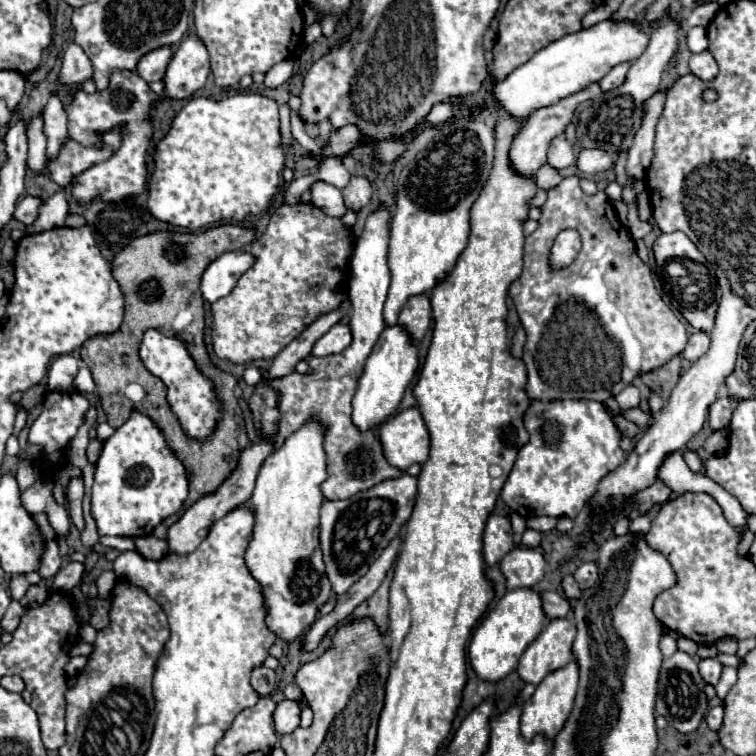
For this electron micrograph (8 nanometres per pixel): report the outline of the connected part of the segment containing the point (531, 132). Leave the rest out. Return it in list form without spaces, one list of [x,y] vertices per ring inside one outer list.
[[[594,83],[586,89],[582,89],[580,93],[574,93],[570,97],[566,97],[564,101],[558,101],[556,105],[550,105],[550,107],[544,107],[544,109],[538,109],[536,113],[528,115],[522,123],[520,123],[520,129],[516,133],[516,137],[512,139],[512,145],[510,145],[510,151],[508,151],[508,161],[512,165],[512,169],[518,173],[518,175],[526,175],[526,177],[534,177],[534,173],[546,163],[546,149],[548,149],[548,143],[564,133],[566,125],[572,121],[574,117],[574,109],[578,103],[582,101],[588,101],[588,99],[594,99],[598,97],[602,91],[600,87]]]

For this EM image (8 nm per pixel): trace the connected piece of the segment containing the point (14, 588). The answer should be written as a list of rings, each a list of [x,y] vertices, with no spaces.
[[[12,575],[8,581],[8,589],[10,589],[12,599],[22,599],[24,593],[28,591],[28,587],[30,587],[30,583],[26,581],[24,575]]]

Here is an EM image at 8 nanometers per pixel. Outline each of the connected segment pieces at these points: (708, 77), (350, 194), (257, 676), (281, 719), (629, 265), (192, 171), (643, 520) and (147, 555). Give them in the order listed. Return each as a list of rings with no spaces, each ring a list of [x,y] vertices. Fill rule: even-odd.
[[[710,51],[690,55],[690,73],[702,81],[712,81],[718,75],[718,65],[710,55]]]
[[[350,177],[350,183],[342,189],[344,195],[344,205],[346,209],[352,211],[360,211],[364,205],[368,205],[370,197],[372,197],[372,189],[370,189],[370,181],[366,177]]]
[[[258,667],[252,671],[252,687],[264,697],[264,695],[270,695],[274,691],[274,685],[276,685],[276,673],[272,669],[266,669],[266,667]]]
[[[280,701],[274,711],[274,727],[278,735],[292,733],[300,725],[300,707],[296,701]]]
[[[576,175],[564,177],[556,189],[548,191],[548,199],[540,207],[538,229],[526,237],[522,275],[510,285],[510,297],[528,335],[522,359],[528,367],[526,389],[532,401],[592,399],[602,403],[630,385],[636,375],[652,371],[668,363],[674,355],[680,355],[688,341],[684,325],[656,291],[652,271],[640,261],[634,239],[616,217],[608,195],[604,191],[586,195],[578,181]],[[564,229],[576,229],[580,233],[582,249],[572,265],[552,269],[550,249],[556,235]]]
[[[230,95],[222,101],[196,97],[190,99],[174,117],[172,129],[158,143],[154,153],[156,169],[148,182],[148,211],[158,221],[200,229],[220,219],[242,221],[246,215],[256,215],[266,209],[272,195],[278,191],[284,169],[284,153],[280,147],[280,117],[272,99],[262,95]]]
[[[654,505],[648,513],[644,513],[644,515],[638,515],[634,521],[632,521],[632,525],[630,525],[630,533],[646,533],[648,529],[650,529],[650,525],[652,525],[652,521],[654,521],[654,517],[656,517],[656,513],[662,509],[662,505]]]
[[[152,535],[150,537],[136,537],[134,543],[136,543],[138,553],[144,559],[162,559],[168,553],[168,543],[162,539],[156,539]]]

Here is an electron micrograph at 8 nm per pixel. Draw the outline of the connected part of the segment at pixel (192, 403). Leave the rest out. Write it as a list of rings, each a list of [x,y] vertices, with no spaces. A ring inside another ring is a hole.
[[[148,329],[140,345],[140,359],[152,375],[160,377],[166,383],[168,403],[174,415],[178,417],[182,429],[186,431],[186,435],[204,441],[214,431],[220,419],[220,407],[218,407],[218,401],[212,389],[212,383],[196,369],[196,363],[188,355],[186,345],[176,337],[162,335],[156,329]]]

